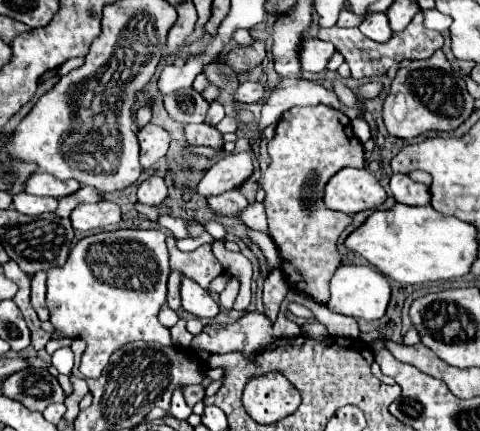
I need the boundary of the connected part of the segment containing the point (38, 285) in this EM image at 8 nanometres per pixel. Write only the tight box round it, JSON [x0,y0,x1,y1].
[30,271,48,321]

